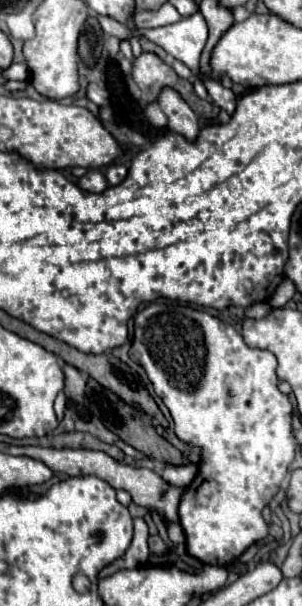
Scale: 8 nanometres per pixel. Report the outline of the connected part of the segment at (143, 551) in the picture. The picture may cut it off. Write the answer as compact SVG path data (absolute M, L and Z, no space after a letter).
M133 519L135 523L135 535L133 535L133 541L129 545L129 549L125 551L123 557L119 557L117 561L113 561L111 565L103 567L101 573L99 573L99 579L101 577L109 577L121 569L125 569L129 565L129 569L135 569L139 565L145 565L145 561L149 559L149 547L147 547L147 525L143 519Z

